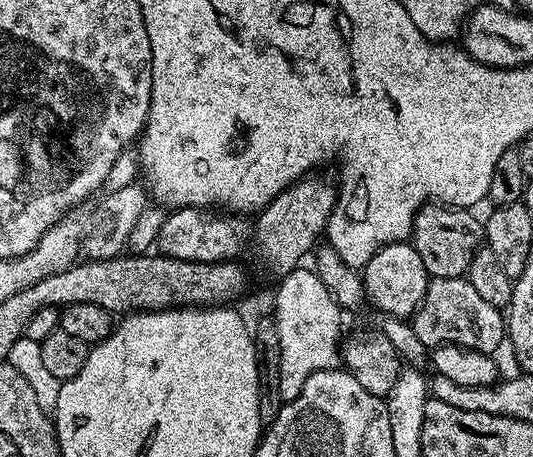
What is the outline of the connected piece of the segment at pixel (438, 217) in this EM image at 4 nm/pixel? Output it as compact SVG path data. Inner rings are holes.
M435 203L424 204L414 214L414 225L410 229L409 242L413 243L424 269L431 279L461 279L469 272L470 262L484 243L484 223L470 209Z

